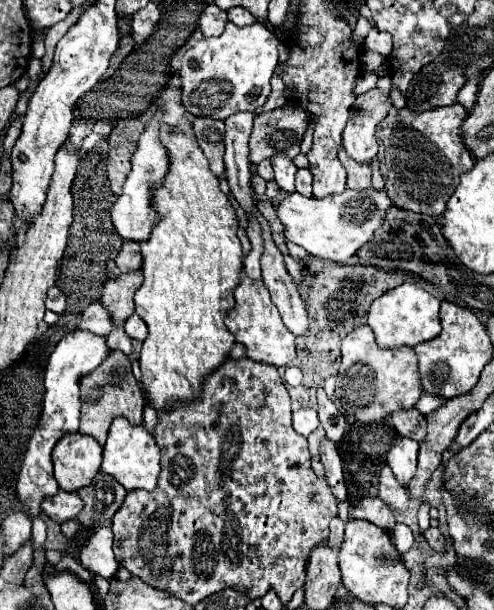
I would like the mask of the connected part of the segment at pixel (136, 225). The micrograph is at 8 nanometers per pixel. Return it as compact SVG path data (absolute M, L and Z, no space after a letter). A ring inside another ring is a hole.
M157 110L149 122L149 126L145 128L145 132L141 134L137 152L133 154L133 168L123 184L123 192L121 196L115 200L113 208L111 208L111 224L115 228L115 232L123 238L123 240L133 240L133 242L143 242L147 240L151 228L155 226L155 210L151 208L151 188L155 184L159 184L159 180L167 174L169 168L169 160L167 160L167 150L163 148L163 144L159 142L159 116L163 116L161 110Z

